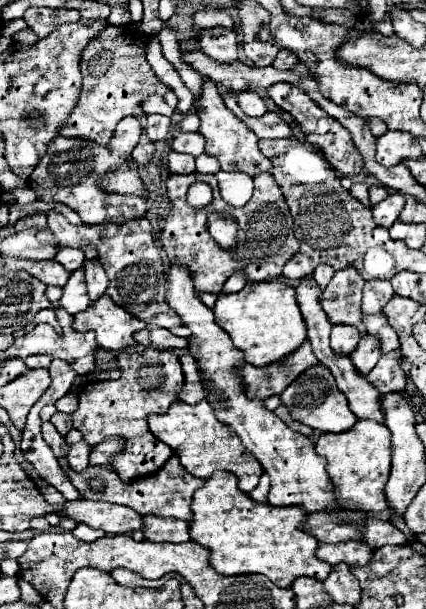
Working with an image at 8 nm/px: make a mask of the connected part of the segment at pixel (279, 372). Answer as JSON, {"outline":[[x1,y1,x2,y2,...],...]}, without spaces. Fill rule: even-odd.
{"outline":[[300,347,290,357,282,359,282,363,272,363,270,367,254,367,250,363,242,363,242,375,250,395,268,399,270,395,280,395,288,383,292,383,302,371,306,371,306,367,314,363,318,363,318,359,312,353,302,353]]}

